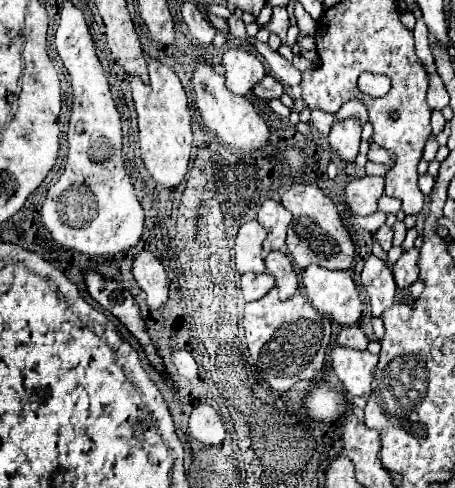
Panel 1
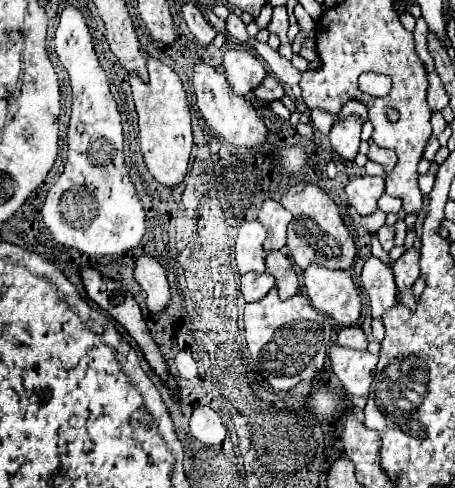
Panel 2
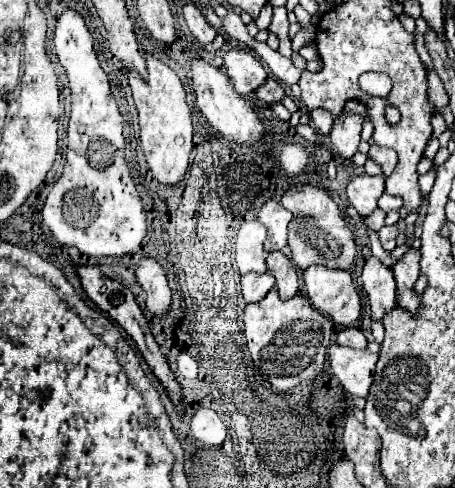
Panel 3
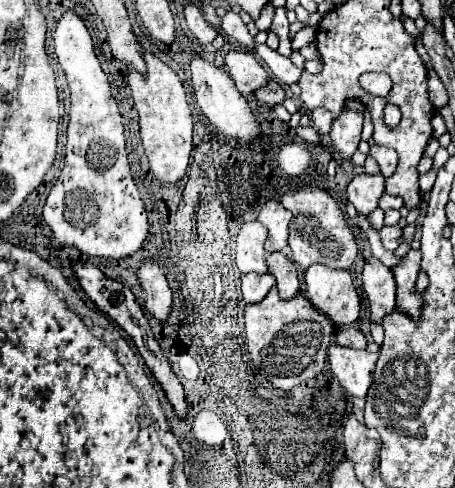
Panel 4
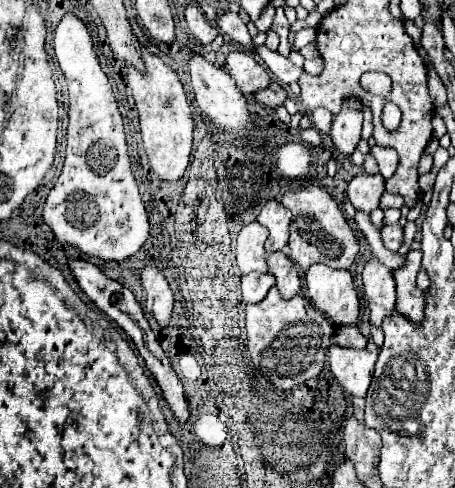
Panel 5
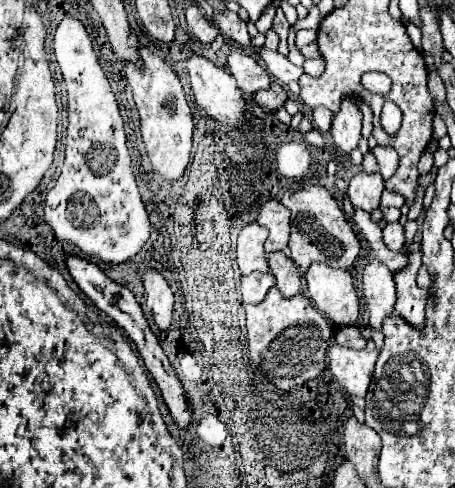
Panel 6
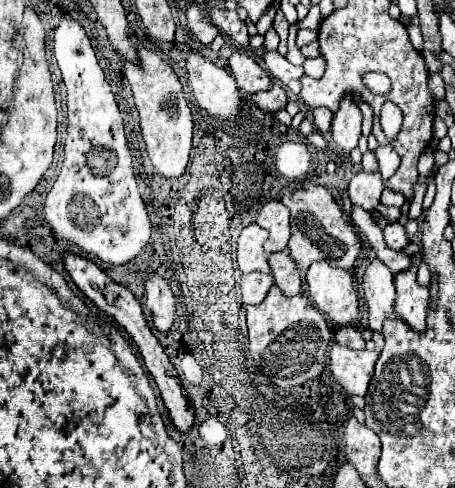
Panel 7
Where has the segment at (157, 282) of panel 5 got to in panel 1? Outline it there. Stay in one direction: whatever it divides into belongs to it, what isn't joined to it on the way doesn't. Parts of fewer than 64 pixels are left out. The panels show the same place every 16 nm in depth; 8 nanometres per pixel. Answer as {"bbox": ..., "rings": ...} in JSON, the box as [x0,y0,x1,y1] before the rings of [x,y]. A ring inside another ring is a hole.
{"bbox":[132,250,168,310],"rings":[[[140,250],[134,256],[132,276],[144,290],[150,310],[160,308],[168,300],[168,280],[164,266],[150,250]]]}

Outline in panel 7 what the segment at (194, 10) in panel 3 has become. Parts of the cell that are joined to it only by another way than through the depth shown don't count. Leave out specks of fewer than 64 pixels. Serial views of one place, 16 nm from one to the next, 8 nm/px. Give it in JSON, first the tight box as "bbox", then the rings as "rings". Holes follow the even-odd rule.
{"bbox":[186,6,218,44],"rings":[[[190,6],[186,10],[186,18],[188,18],[188,28],[190,32],[202,42],[202,44],[210,44],[216,34],[218,34],[218,28],[206,18],[206,14],[198,8],[198,6]]]}

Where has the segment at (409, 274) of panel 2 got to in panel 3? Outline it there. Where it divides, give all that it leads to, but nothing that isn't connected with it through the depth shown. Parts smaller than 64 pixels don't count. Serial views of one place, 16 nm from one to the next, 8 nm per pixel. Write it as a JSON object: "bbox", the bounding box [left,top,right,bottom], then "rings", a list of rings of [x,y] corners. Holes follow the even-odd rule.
{"bbox":[394,248,420,312],"rings":[[[410,248],[394,266],[394,278],[396,278],[396,286],[398,286],[398,304],[408,308],[410,312],[416,312],[418,304],[420,304],[420,296],[414,296],[412,286],[420,274],[420,252]]]}

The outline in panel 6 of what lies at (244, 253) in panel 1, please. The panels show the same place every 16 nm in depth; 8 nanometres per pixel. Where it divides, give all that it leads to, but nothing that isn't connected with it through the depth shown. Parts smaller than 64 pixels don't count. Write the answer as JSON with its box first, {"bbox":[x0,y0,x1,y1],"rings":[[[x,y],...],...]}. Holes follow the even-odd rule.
{"bbox":[236,222,268,274],"rings":[[[250,222],[242,228],[236,248],[236,262],[242,274],[250,274],[254,270],[268,272],[266,252],[264,252],[266,238],[268,238],[268,230],[258,222]]]}

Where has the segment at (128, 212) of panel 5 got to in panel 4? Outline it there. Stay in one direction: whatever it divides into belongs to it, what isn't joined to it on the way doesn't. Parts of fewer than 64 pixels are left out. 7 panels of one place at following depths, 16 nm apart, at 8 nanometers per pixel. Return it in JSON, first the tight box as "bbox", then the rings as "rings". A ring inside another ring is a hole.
{"bbox":[42,10,148,258],"rings":[[[68,10],[60,18],[56,32],[54,32],[54,52],[58,56],[60,66],[66,72],[68,88],[70,88],[70,124],[66,131],[66,149],[64,170],[56,184],[52,186],[42,218],[54,232],[54,238],[60,244],[76,246],[82,254],[90,256],[104,256],[104,258],[124,258],[128,254],[134,254],[146,234],[148,234],[148,222],[146,222],[146,210],[142,206],[138,188],[134,184],[134,178],[130,174],[130,166],[126,160],[126,140],[124,140],[124,128],[122,128],[122,116],[118,112],[118,104],[110,92],[108,78],[104,70],[100,68],[100,62],[94,54],[92,36],[88,34],[84,20]]]}

